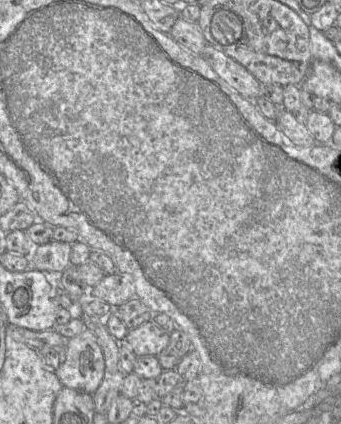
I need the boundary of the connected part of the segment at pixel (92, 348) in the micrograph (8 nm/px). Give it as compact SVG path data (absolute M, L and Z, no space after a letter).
M85 329L66 341L66 359L56 370L64 387L94 394L104 373L104 354L91 330Z

